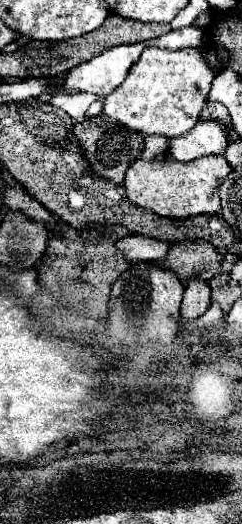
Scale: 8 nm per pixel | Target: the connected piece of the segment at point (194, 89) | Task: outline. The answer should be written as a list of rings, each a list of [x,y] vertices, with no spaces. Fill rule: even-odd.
[[[151,45],[141,53],[139,61],[131,65],[125,81],[103,99],[103,115],[141,135],[163,135],[169,139],[179,137],[199,121],[199,113],[207,101],[211,81],[214,78],[215,71],[205,62],[200,49],[187,47],[179,51],[169,51],[169,49]]]

